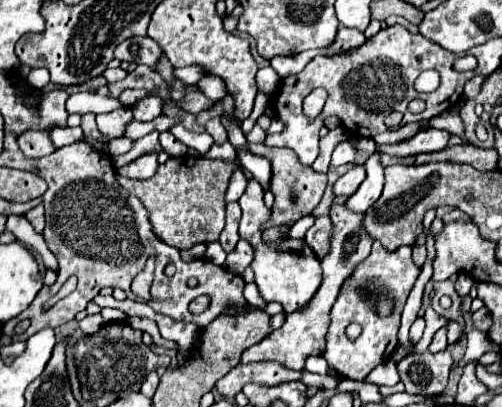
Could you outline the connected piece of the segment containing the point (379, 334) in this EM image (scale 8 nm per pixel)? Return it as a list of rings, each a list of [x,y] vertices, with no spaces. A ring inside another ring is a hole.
[[[374,241],[372,253],[344,281],[338,299],[332,307],[332,315],[330,315],[332,325],[326,335],[328,343],[326,343],[324,359],[330,361],[332,367],[340,369],[340,375],[348,375],[348,379],[366,377],[370,369],[390,359],[392,351],[398,347],[400,313],[418,275],[420,269],[412,263],[410,247],[400,247],[394,253],[386,253],[384,247],[380,247],[378,241]],[[350,323],[362,325],[362,333],[354,341],[346,337],[346,327]]]

